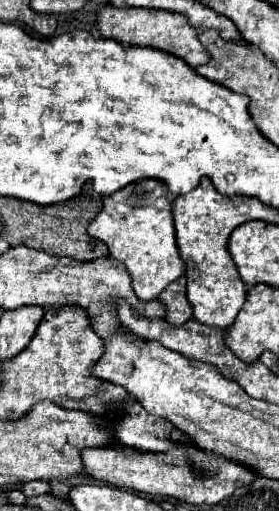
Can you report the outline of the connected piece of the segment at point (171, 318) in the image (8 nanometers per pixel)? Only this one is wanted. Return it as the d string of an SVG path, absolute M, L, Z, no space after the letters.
M181 276L179 280L171 282L159 296L159 300L165 304L165 310L167 310L165 320L171 324L183 324L193 318L193 308L187 302L185 288L187 288L187 278Z

